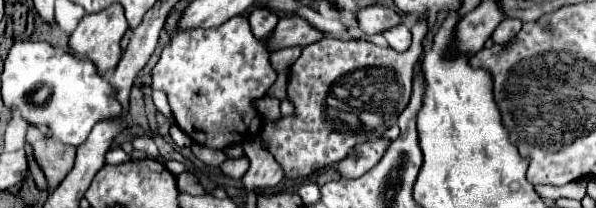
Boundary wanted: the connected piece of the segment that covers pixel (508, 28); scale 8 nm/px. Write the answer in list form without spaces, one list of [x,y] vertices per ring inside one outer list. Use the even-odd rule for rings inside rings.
[[[504,18],[500,22],[500,26],[494,30],[492,40],[496,44],[506,44],[510,38],[514,38],[520,32],[520,28],[522,28],[522,20],[518,20],[518,18]]]

